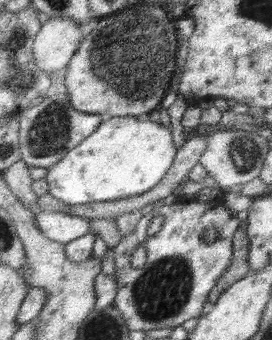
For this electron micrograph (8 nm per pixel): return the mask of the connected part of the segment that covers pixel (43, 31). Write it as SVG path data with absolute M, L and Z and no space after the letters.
M50 18L37 32L32 52L40 70L53 76L66 68L77 46L85 38L79 26L69 18Z

